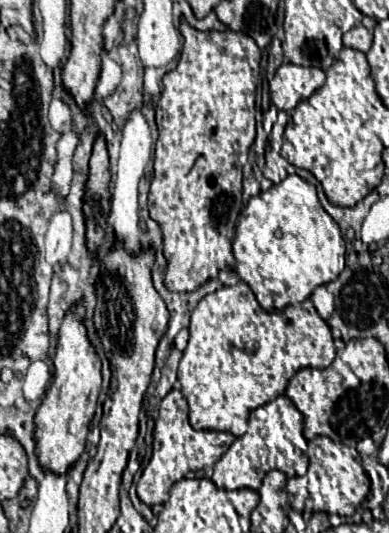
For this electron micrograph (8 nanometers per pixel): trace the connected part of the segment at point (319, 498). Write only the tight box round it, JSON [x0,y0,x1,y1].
[287,436,371,516]

